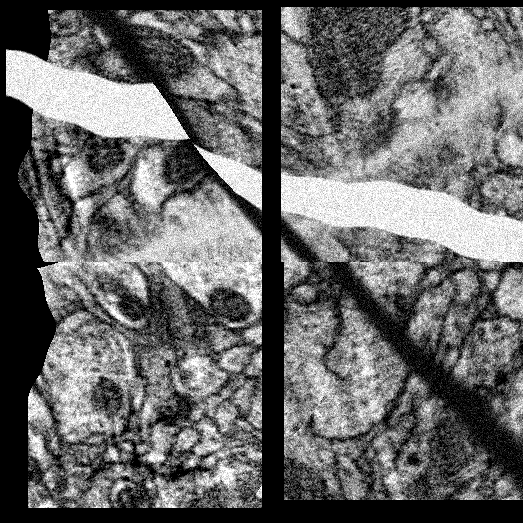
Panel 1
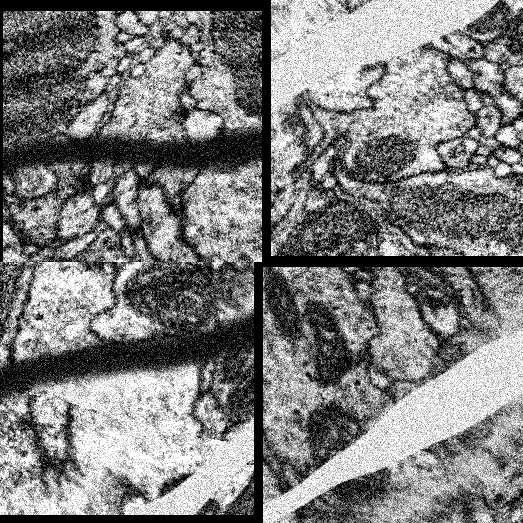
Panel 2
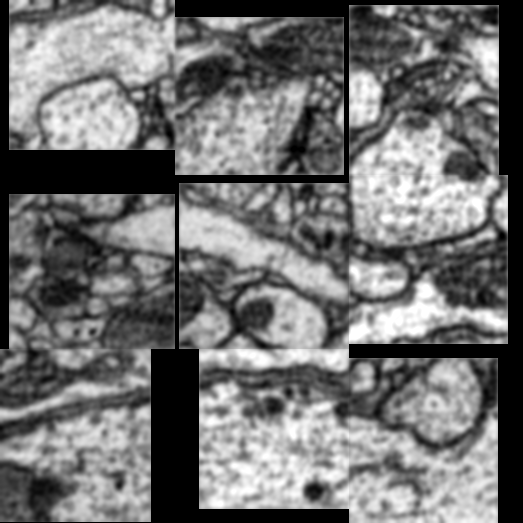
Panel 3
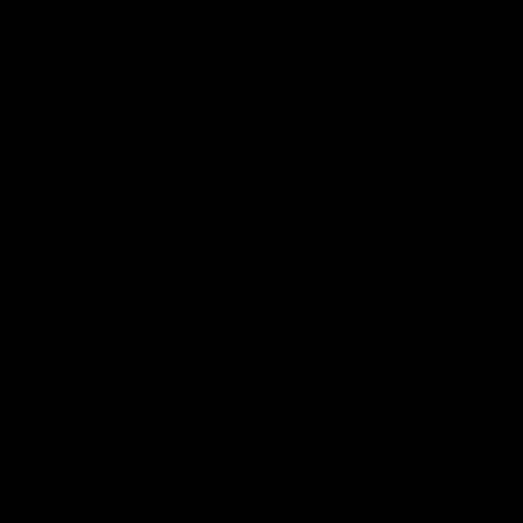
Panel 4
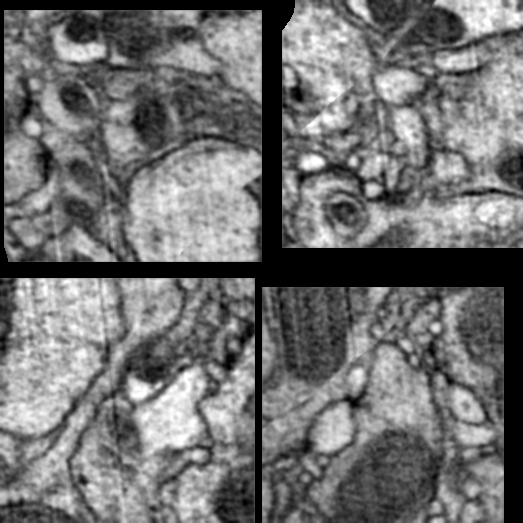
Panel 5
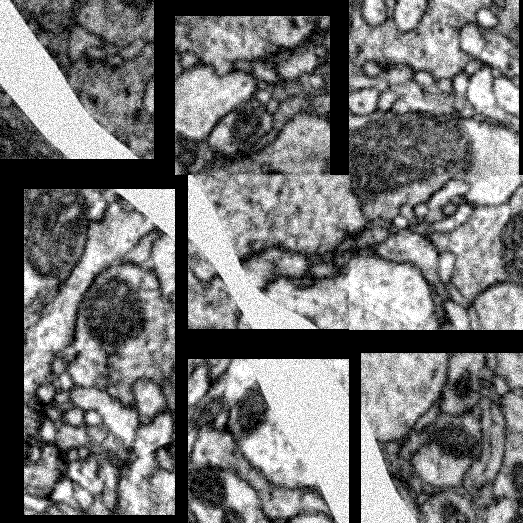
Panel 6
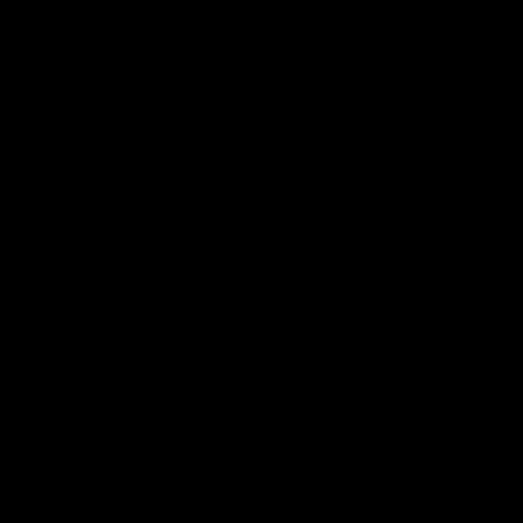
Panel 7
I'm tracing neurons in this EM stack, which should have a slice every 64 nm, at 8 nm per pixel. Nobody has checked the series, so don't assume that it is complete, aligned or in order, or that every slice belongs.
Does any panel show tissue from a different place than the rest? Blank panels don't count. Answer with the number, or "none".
3

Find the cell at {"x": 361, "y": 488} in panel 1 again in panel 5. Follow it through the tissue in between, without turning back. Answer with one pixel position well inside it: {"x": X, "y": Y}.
{"x": 64, "y": 500}

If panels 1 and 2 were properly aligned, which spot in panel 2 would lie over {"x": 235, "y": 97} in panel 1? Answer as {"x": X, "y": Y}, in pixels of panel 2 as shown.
{"x": 86, "y": 334}

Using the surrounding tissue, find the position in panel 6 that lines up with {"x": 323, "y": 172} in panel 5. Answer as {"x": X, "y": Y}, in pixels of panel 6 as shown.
{"x": 57, "y": 480}

